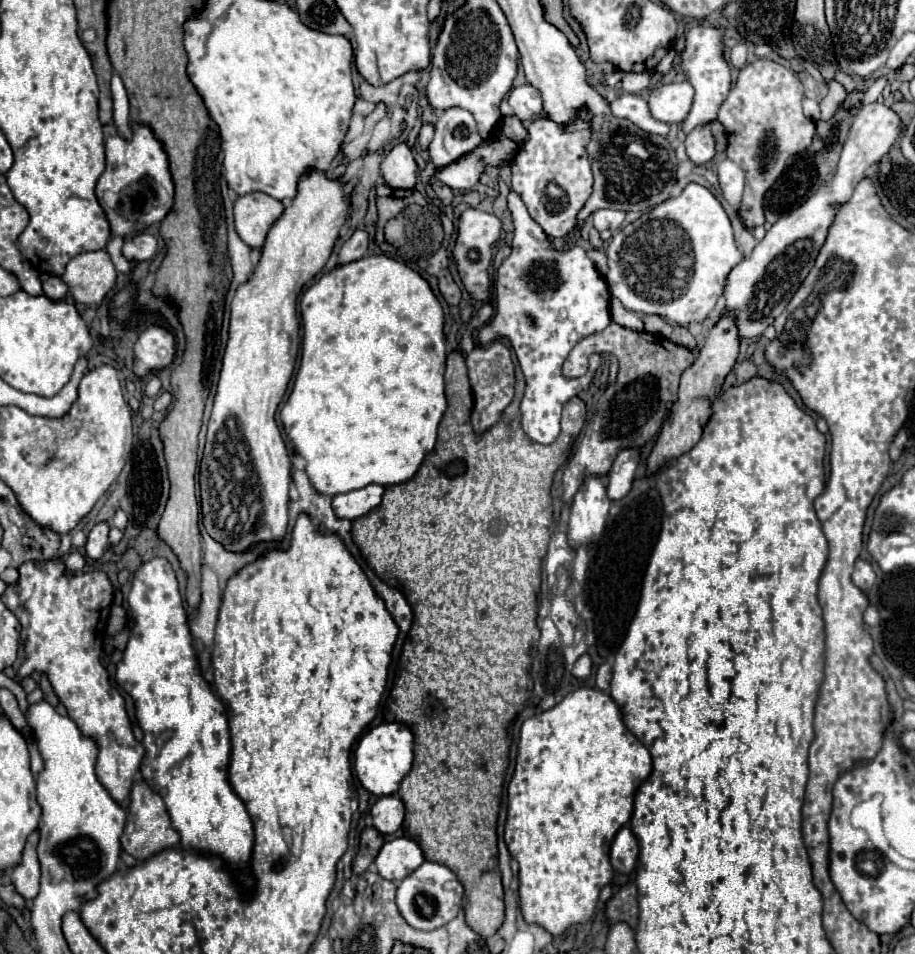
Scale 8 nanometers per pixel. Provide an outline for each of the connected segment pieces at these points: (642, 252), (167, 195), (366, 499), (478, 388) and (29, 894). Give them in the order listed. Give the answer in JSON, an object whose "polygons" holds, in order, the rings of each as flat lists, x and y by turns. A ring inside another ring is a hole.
{"polygons":[[[690,182,682,190,682,194,668,198,648,214,642,214,636,222,618,230,618,234,610,238,606,254,608,254,606,282,610,286,610,294,616,296,626,310,640,314,656,314,680,326,688,326,690,322,702,322,708,318,718,298,722,296,728,272,744,258,734,244,730,218,722,208,720,200,706,186,700,186,696,182]],[[132,124,132,138,130,140,124,140,120,136,110,136,106,140,106,170,98,178,96,196,98,196,102,210,106,212,112,236,130,238,130,236,142,232,144,228,148,228,150,224,160,222,166,216,166,212,170,210,170,206,174,202,174,184,172,184,170,170,168,170,168,156,148,126]],[[368,484,360,490,352,490,346,494,336,494,332,498,332,508,336,512,338,518,360,518,364,514,368,514,372,508,376,508,382,500,384,494,384,486,380,484]],[[492,306,480,308,472,322,468,324,468,330,462,336,462,350,466,354,466,364,468,364,468,374,470,374,470,384,474,392,474,412,472,412,472,426,476,434,482,434,488,430,492,424,498,422,502,410,512,402,514,398,514,364,510,358,510,350,504,344,490,344,490,346,478,346,472,338,472,332,478,326,484,326,492,316],[480,366,480,370,478,370]],[[34,830,24,846,22,860,10,870,10,880,16,886,16,892,22,894,28,902,38,894,38,880,40,880,40,864,36,858,36,844,38,844,38,830]]]}

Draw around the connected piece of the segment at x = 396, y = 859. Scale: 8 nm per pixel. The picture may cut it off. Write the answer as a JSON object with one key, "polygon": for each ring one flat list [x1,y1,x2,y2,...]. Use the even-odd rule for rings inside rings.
{"polygon":[[400,836,382,846,374,864,382,878,400,882,410,872,414,872,422,862,424,862,424,854,420,846,414,840]]}

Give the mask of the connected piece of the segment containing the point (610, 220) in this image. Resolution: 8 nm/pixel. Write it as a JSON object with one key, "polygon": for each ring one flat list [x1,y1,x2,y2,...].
{"polygon":[[604,208,604,210,596,210,592,214,592,220,594,220,594,228,598,232,602,230,616,230,620,228,620,224,624,222,626,218,626,212,624,210,610,210,610,208]]}

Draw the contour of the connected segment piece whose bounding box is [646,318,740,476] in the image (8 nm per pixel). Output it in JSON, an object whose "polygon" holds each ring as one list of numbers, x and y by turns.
{"polygon":[[722,318,712,330,710,330,710,338,704,344,704,348,700,350,696,362,684,370,682,380,680,380,680,392,678,392,678,402,670,408,670,416,664,422,658,440,646,460,646,476,656,474,668,460,682,456,684,452,688,452,702,436,702,426,706,424,706,420,710,418,710,404,712,400,720,394,722,382,728,376,728,372,732,370,736,356,738,356,738,330,734,326,734,318]]}

